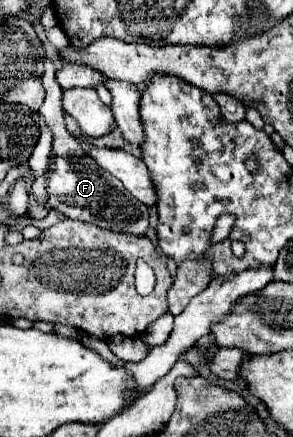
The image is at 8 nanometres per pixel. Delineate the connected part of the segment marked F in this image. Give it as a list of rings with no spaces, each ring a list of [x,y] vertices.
[[[45,60],[45,72],[41,76],[42,84],[45,86],[45,102],[39,108],[39,114],[45,118],[49,128],[53,130],[53,174],[47,184],[47,194],[49,194],[49,204],[57,212],[61,212],[65,218],[75,218],[83,220],[89,224],[95,224],[103,230],[111,232],[127,232],[135,236],[143,236],[149,228],[147,222],[147,206],[143,202],[137,202],[117,178],[113,178],[109,172],[101,170],[93,158],[85,154],[85,146],[67,132],[65,122],[63,122],[63,108],[61,108],[61,98],[63,98],[63,88],[55,80],[55,66],[51,60]]]

